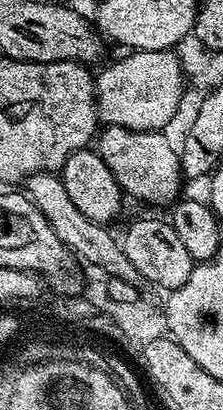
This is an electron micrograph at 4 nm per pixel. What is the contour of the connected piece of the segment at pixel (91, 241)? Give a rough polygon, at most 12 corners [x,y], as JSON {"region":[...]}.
{"region":[[60,174],[31,175],[24,194],[78,260],[140,284],[108,226],[83,217]]}

